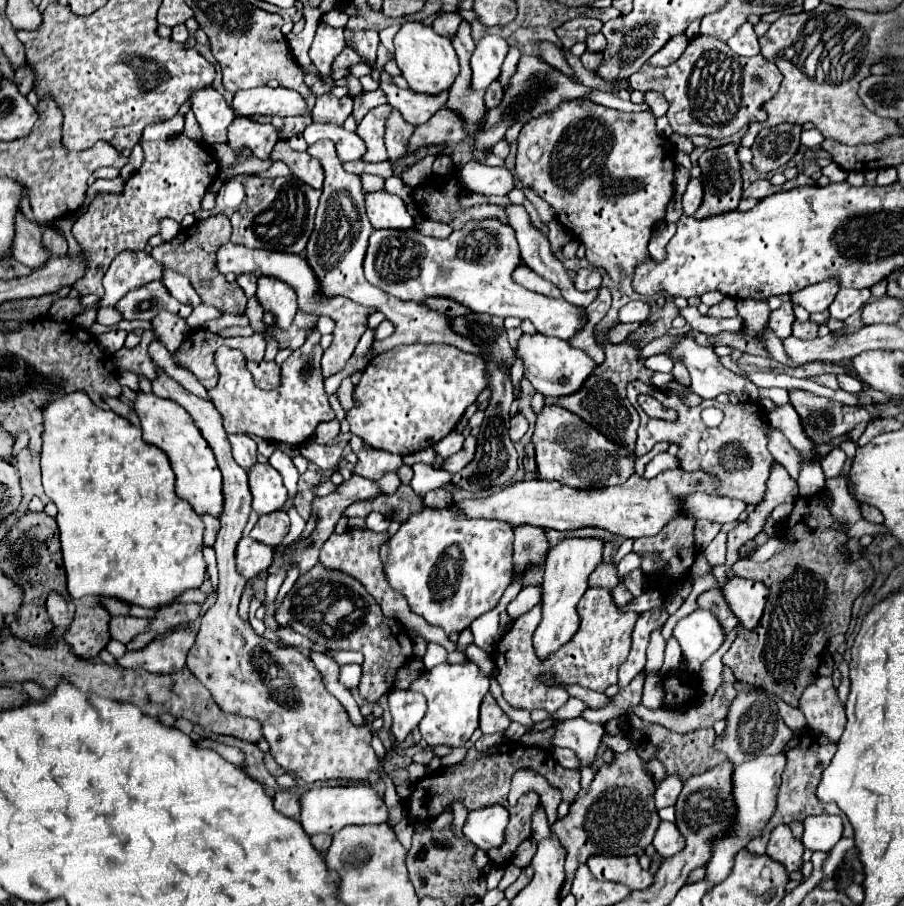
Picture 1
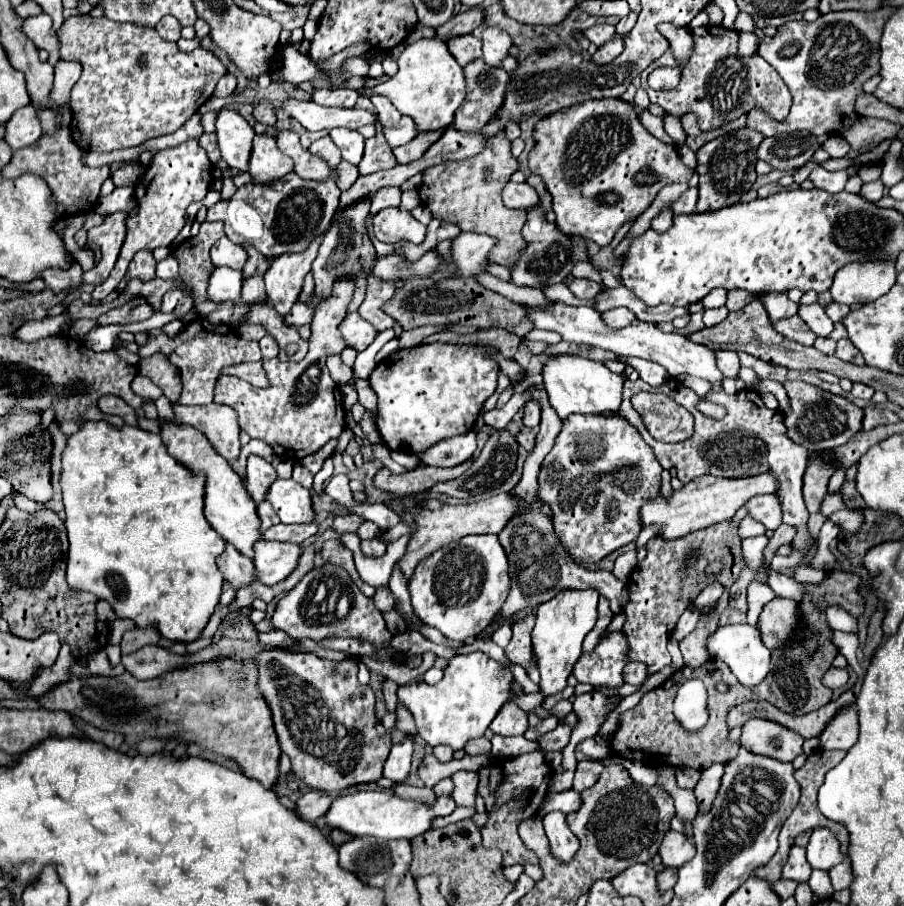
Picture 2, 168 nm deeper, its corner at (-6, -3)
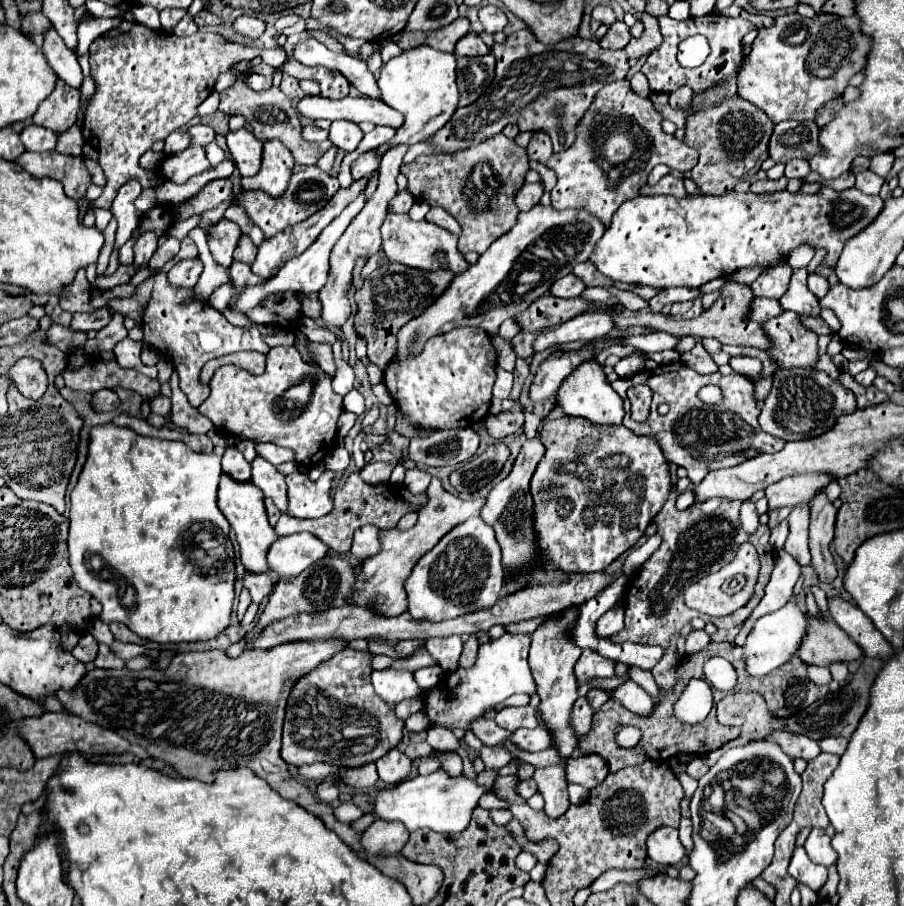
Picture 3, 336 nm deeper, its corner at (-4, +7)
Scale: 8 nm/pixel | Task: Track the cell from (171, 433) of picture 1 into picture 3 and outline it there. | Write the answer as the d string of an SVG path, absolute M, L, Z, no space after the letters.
M223 475L221 483L219 483L219 501L217 503L219 503L219 509L223 511L223 515L227 517L227 521L231 523L231 529L237 535L239 549L241 549L241 561L243 561L245 569L249 573L267 573L267 575L271 575L273 583L277 583L279 577L273 575L269 569L267 551L279 537L267 521L261 489L253 483L235 483L229 475Z

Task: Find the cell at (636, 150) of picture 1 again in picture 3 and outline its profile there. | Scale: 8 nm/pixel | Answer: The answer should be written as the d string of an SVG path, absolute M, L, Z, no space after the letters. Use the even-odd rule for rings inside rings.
M627 79L613 81L597 91L593 105L577 127L577 139L569 149L555 153L549 135L537 131L527 147L527 155L557 173L557 185L551 191L551 203L555 209L587 209L609 225L619 205L639 195L639 187L647 183L647 175L655 165L665 163L681 173L695 167L699 157L697 151L673 135L663 133L661 121L663 117L653 103L633 93ZM583 183L587 187L583 187ZM563 185L569 189L563 189Z

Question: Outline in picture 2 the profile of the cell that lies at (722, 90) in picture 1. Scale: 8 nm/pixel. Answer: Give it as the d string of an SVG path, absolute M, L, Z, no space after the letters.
M705 25L693 29L691 33L695 39L695 49L689 63L683 67L681 83L675 89L653 91L647 85L647 75L655 67L677 67L677 61L673 59L671 51L667 51L659 61L655 61L651 69L647 69L647 73L641 73L641 87L647 91L651 103L661 105L667 113L679 119L687 113L693 113L701 131L721 129L723 125L731 123L733 119L739 119L741 115L747 115L753 109L763 109L775 121L783 121L787 117L791 107L791 95L787 85L763 57L741 57L737 53L737 31L729 31L719 25Z

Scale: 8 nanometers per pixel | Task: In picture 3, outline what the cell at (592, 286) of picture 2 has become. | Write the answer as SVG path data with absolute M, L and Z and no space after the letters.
M565 275L549 287L549 293L559 299L571 299L571 297L579 297L583 293L583 289L585 289L585 285L581 283L581 279L577 279L575 275Z

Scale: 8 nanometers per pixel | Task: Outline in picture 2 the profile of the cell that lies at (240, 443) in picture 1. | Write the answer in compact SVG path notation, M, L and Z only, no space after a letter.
M249 455L247 457L247 491L251 493L251 497L259 503L265 497L265 491L269 489L269 485L277 479L275 469L271 467L271 463L267 463L263 457L259 455Z

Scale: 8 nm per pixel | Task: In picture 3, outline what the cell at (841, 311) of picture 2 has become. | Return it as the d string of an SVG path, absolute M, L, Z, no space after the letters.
M813 273L813 277L807 277L807 287L809 287L809 291L811 291L817 299L823 299L825 293L827 293L827 289L829 289L829 283L827 283L825 277Z

